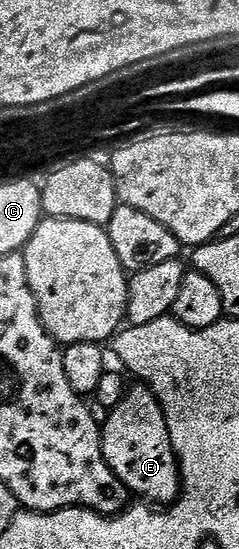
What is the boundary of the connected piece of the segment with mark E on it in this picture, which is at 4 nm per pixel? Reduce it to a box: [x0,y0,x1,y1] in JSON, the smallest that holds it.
[100,382,182,506]

